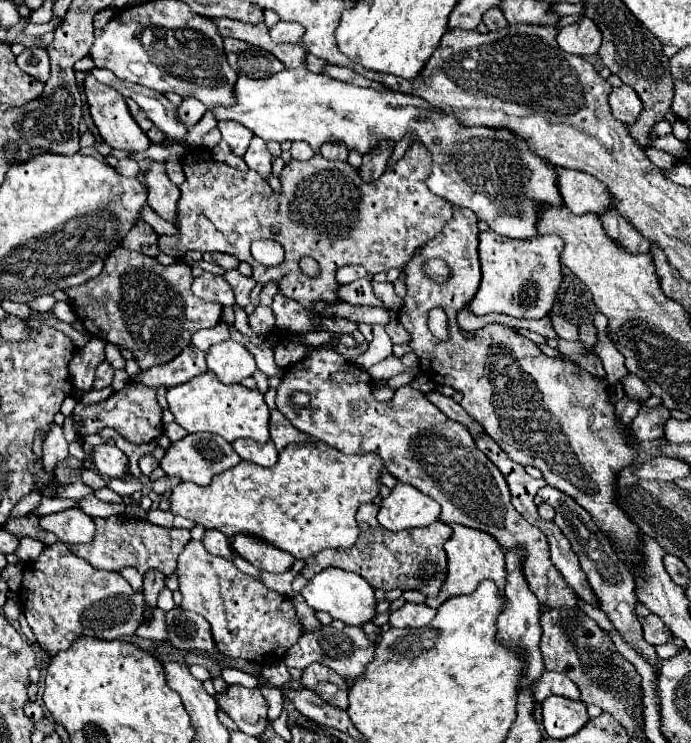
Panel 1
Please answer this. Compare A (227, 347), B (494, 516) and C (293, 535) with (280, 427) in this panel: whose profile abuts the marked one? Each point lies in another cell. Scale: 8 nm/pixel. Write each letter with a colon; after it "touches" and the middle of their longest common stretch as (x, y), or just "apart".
A: apart
B: touches (293, 425)
C: touches (295, 443)

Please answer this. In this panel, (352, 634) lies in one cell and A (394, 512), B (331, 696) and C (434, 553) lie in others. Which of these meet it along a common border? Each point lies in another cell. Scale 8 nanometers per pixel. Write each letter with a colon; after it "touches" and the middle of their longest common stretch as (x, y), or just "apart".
A: apart
B: touches (327, 666)
C: apart

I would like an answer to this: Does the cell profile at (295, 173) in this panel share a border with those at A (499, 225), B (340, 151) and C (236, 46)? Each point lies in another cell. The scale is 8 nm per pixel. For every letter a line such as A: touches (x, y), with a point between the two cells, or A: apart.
A: touches (429, 173)
B: touches (331, 160)
C: apart

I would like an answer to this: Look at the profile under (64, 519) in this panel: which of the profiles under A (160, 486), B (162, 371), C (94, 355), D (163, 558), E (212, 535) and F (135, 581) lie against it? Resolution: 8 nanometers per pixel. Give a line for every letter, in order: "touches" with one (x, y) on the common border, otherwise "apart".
A: apart
B: apart
C: apart
D: touches (90, 540)
E: apart
F: apart

